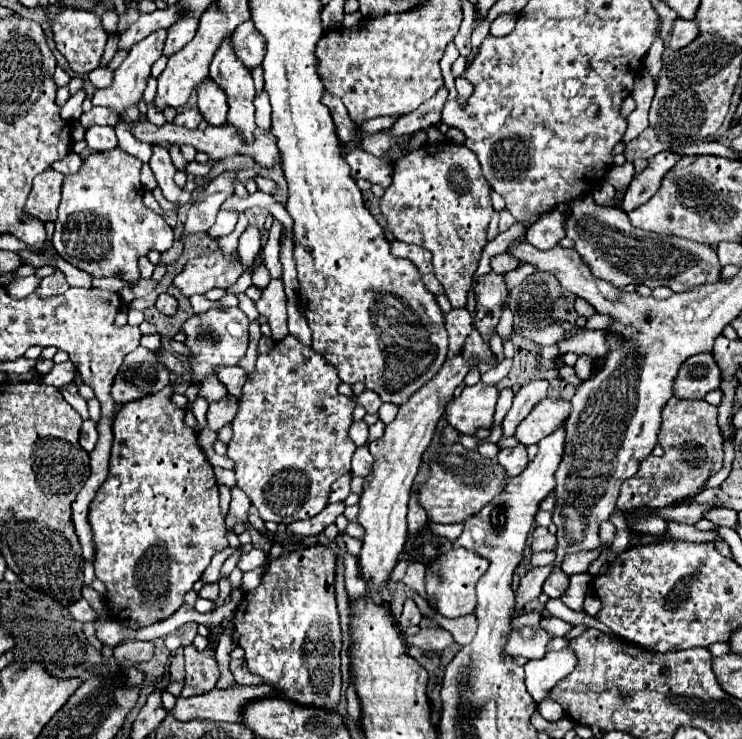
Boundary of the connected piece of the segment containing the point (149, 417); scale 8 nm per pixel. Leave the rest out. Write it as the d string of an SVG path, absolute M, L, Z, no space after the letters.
M166 386L164 390L150 394L146 398L140 398L136 402L124 404L120 408L120 412L114 418L114 444L112 444L112 458L110 458L110 474L106 478L106 482L100 486L100 490L96 492L96 498L90 504L90 514L88 514L88 522L92 526L94 532L94 544L96 544L96 560L94 560L94 568L96 568L96 578L102 580L108 588L108 612L114 618L132 618L136 620L140 626L150 626L158 620L168 618L170 614L174 614L178 610L178 606L184 602L184 594L188 590L192 590L194 582L200 580L202 572L206 570L206 566L210 564L212 556L224 548L228 548L228 540L226 540L226 526L224 526L224 518L220 514L218 508L218 484L214 480L212 474L212 466L206 460L202 448L196 442L196 432L192 428L188 428L184 424L184 410L172 404L172 386Z

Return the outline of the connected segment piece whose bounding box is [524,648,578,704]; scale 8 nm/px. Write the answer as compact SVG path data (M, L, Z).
M570 648L548 652L540 660L530 660L526 668L526 690L540 704L550 690L576 668L576 654Z

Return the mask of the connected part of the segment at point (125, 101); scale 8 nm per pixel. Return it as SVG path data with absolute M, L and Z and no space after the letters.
M160 28L160 30L152 32L150 36L146 36L142 42L134 44L134 46L130 48L128 58L114 70L114 82L112 82L112 86L102 88L102 90L96 90L94 96L92 96L92 104L94 104L94 106L110 106L110 108L118 110L120 114L122 114L124 108L128 108L130 104L138 104L138 100L142 98L142 92L144 92L144 88L146 88L146 80L148 80L148 76L150 76L150 66L162 56L162 46L164 46L166 34L168 34L168 28Z

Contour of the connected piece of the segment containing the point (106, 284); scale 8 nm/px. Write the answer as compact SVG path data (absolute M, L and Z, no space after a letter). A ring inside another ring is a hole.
M94 278L92 286L118 293L122 288L134 288L138 281L128 284L120 278Z

